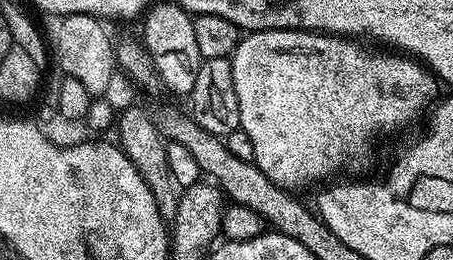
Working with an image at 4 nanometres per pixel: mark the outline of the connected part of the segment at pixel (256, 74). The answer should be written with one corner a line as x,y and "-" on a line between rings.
298,28
252,32
240,39
235,55
230,57
233,90
237,90
241,110
239,126
253,142
253,163
280,188
299,190
295,188
346,168
351,171
348,173
360,173
357,171
371,156
374,136
407,125
436,103
437,77
430,68
398,51
366,46
371,47
355,38
300,32

